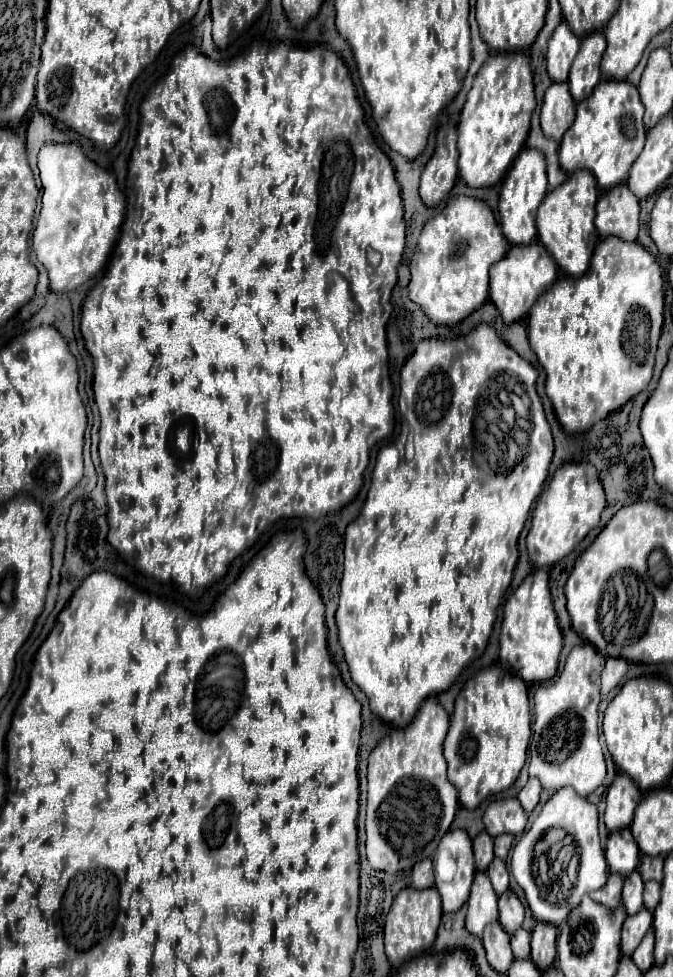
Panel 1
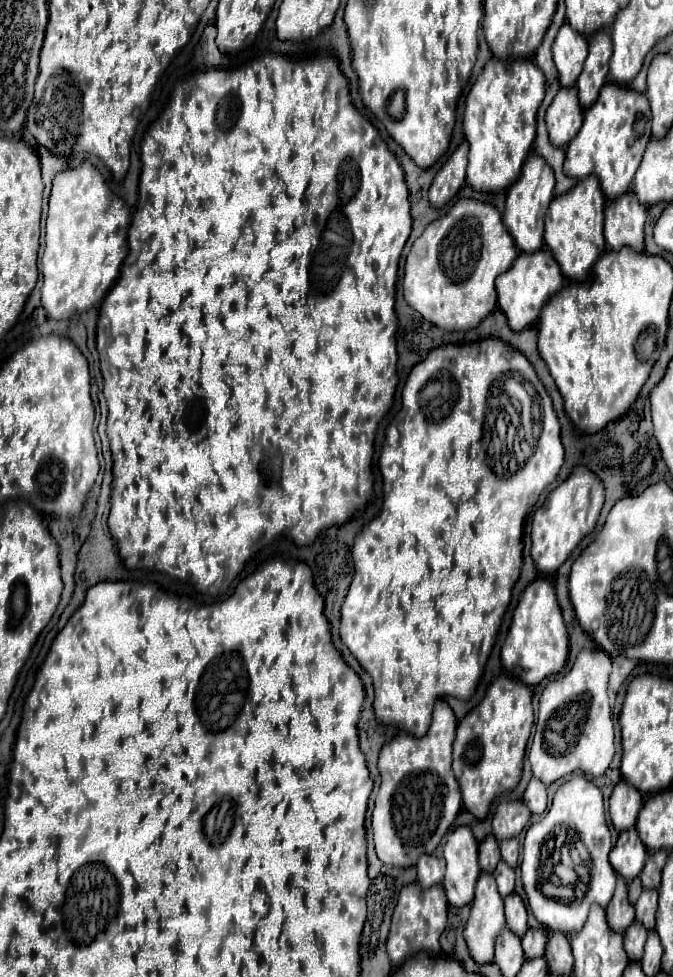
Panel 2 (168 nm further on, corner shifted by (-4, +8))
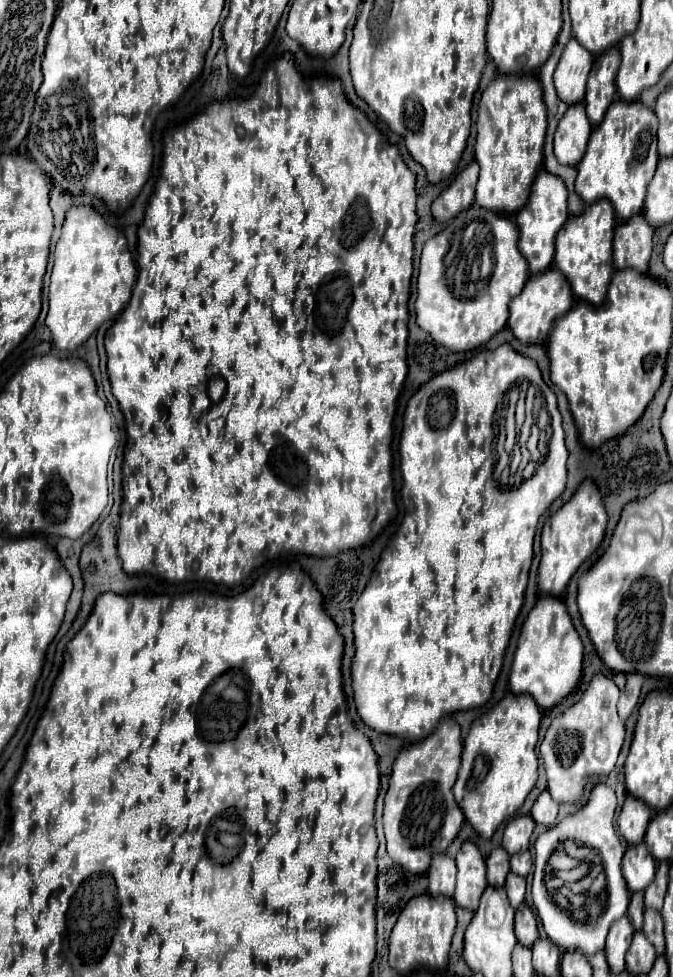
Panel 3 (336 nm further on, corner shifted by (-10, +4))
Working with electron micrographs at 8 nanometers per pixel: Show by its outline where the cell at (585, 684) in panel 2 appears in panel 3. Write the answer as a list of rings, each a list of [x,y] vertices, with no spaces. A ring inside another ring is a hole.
[[[596,673],[582,691],[580,699],[566,707],[550,723],[544,741],[540,743],[540,757],[548,777],[548,791],[554,801],[582,799],[586,779],[592,775],[608,775],[616,767],[616,759],[624,745],[624,721],[618,717],[616,703],[620,691],[616,683]]]

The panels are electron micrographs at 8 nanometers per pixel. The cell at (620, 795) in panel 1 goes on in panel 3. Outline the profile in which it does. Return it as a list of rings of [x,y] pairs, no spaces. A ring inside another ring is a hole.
[[[626,795],[626,801],[624,801],[620,817],[618,817],[618,831],[620,831],[620,835],[630,845],[642,841],[650,817],[652,817],[652,809],[644,801],[638,801],[636,797]]]

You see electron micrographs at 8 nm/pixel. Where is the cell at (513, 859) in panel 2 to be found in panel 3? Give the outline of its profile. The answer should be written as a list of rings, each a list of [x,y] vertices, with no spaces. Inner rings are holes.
[[[530,851],[514,853],[510,857],[510,869],[512,869],[512,873],[526,877],[530,873],[530,869],[532,869],[532,855],[530,855]]]

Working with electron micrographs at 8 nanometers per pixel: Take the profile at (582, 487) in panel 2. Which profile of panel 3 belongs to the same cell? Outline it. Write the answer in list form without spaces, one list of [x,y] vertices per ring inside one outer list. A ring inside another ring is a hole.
[[[586,479],[580,483],[570,501],[566,501],[542,529],[542,559],[538,567],[538,589],[542,593],[562,597],[574,571],[588,559],[604,539],[606,531],[606,509],[598,487]]]

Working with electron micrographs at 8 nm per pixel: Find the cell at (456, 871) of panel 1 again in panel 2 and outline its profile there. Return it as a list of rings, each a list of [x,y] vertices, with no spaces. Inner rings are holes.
[[[458,827],[444,845],[446,877],[444,891],[452,907],[464,907],[474,899],[474,885],[480,877],[478,843],[468,827]]]

